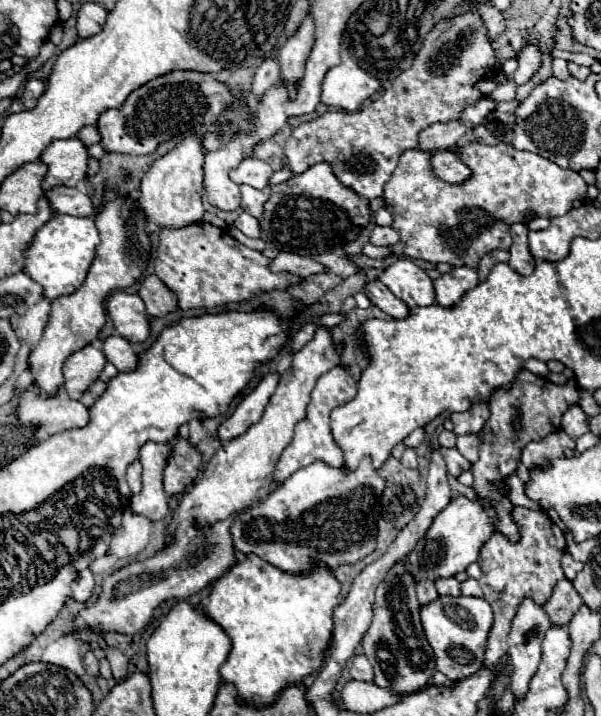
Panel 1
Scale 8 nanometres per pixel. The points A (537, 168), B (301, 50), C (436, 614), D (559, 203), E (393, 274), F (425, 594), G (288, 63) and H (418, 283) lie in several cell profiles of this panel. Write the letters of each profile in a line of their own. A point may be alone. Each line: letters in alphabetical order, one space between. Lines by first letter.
A D
B G
C
E H
F

